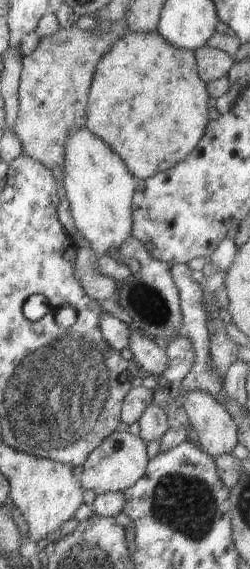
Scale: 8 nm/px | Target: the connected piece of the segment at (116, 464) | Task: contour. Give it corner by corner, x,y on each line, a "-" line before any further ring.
118,429
91,451
83,463
83,476
80,483
84,491
91,490
96,496
105,492
123,492
145,474
148,460
143,439
139,435
129,433
128,430

